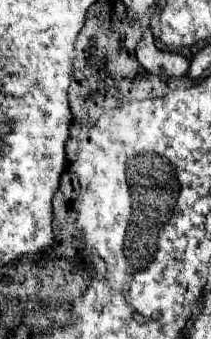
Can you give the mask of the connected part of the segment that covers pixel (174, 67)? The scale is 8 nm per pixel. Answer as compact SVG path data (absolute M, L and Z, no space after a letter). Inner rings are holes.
M146 31L142 41L136 47L136 57L140 65L152 73L152 75L164 75L164 77L182 77L188 73L190 61L178 53L160 51L154 45L152 31Z

